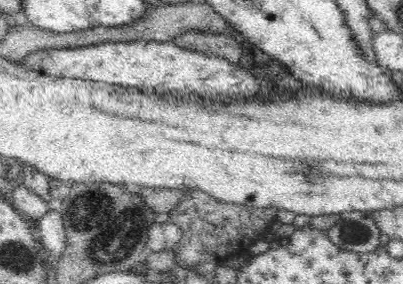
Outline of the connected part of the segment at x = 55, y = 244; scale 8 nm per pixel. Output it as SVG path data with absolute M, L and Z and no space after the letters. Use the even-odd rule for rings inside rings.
M49 208L38 220L38 233L50 257L57 261L67 247L66 229L59 208Z

